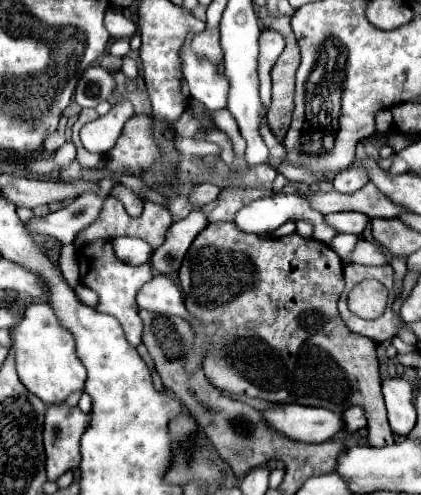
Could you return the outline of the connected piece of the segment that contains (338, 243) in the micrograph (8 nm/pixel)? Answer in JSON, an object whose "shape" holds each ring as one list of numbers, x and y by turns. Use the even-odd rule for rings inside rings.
{"shape":[[337,234,333,240,331,240,331,248,341,256,341,260,345,262,345,256,355,248,355,244,357,244,357,236,353,236,353,234]]}

